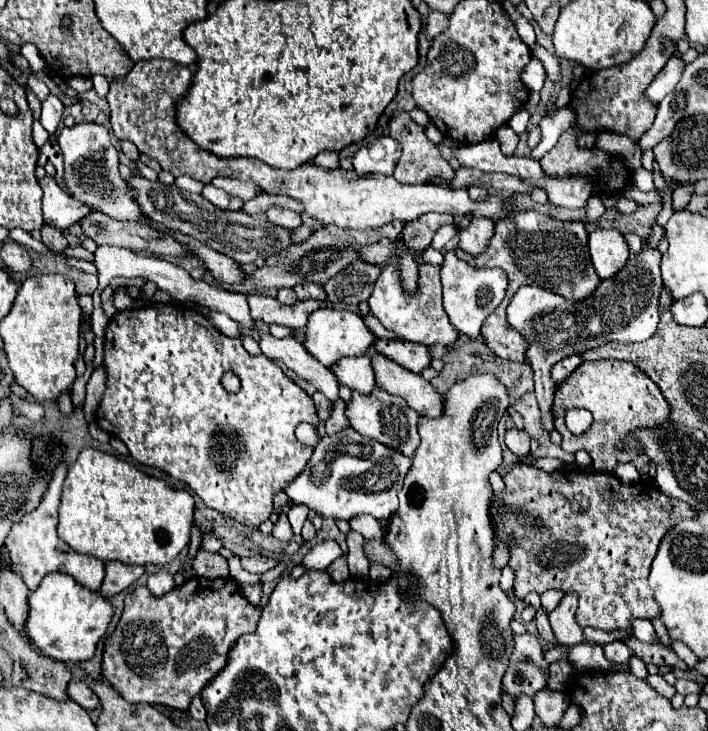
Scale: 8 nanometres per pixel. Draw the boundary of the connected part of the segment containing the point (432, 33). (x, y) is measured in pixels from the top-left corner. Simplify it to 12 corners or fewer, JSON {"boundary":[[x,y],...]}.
{"boundary":[[430,11],[424,29],[426,39],[446,31],[446,15]]}

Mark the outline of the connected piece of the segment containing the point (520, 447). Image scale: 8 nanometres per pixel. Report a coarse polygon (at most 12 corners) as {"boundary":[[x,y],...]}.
{"boundary":[[512,427],[504,441],[518,457],[530,453],[530,435]]}

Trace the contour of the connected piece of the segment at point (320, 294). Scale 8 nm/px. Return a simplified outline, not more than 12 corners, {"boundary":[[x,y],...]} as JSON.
{"boundary":[[318,283],[294,287],[300,301],[326,301],[326,291]]}

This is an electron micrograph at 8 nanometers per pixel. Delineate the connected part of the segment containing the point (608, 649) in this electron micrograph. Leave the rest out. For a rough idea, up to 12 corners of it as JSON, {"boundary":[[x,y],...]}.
{"boundary":[[624,641],[604,645],[614,663],[626,663],[634,651]]}

